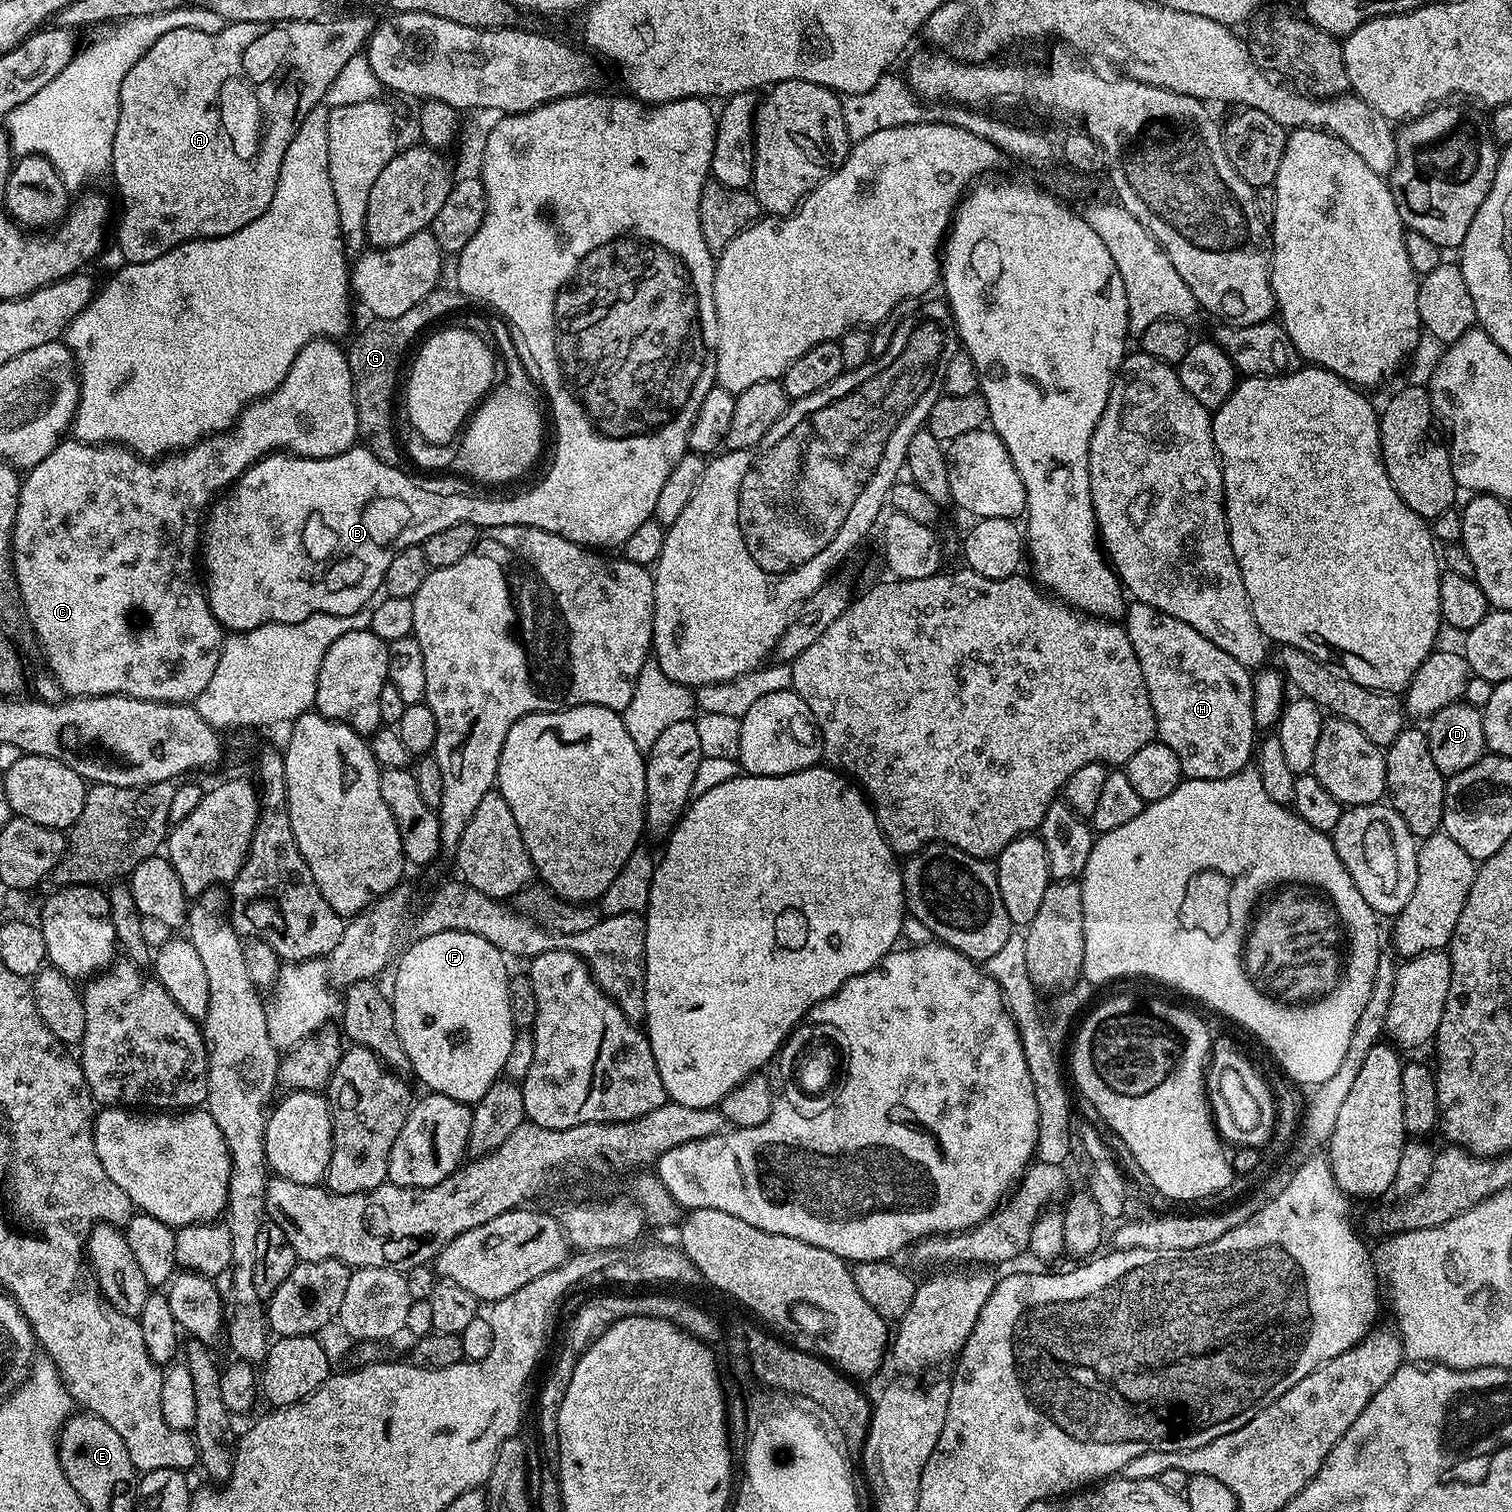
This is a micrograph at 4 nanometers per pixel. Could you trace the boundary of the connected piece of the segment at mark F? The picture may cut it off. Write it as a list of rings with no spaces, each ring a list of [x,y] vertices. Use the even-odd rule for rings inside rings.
[[[446,930],[442,934],[430,934],[429,936],[424,936],[421,940],[412,940],[399,953],[398,959],[394,964],[396,981],[392,984],[392,992],[390,990],[394,1026],[397,1027],[398,1038],[401,1039],[401,1045],[409,1056],[411,1071],[416,1071],[416,1076],[425,1084],[425,1089],[440,1092],[442,1095],[454,1098],[463,1104],[475,1106],[482,1098],[482,1094],[486,1094],[486,1090],[490,1090],[490,1086],[496,1080],[501,1079],[514,1035],[512,1019],[510,1018],[510,998],[508,997],[510,971],[508,972],[508,968],[504,963],[506,963],[504,953],[499,952],[490,942],[486,942],[486,938],[478,938],[478,934],[470,934],[462,930]]]

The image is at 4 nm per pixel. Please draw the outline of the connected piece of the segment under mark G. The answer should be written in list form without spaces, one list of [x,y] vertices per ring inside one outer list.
[[[437,287],[436,291],[426,294],[426,298],[418,302],[418,306],[406,310],[406,314],[398,314],[398,318],[373,319],[372,324],[366,325],[357,334],[356,341],[350,346],[347,345],[348,365],[358,414],[358,440],[383,464],[399,465],[400,456],[402,460],[402,448],[401,445],[400,448],[396,445],[396,432],[392,429],[392,395],[396,392],[396,375],[400,372],[404,351],[411,346],[412,339],[427,324],[442,319],[447,312],[458,311],[463,304],[466,304],[463,292],[444,287]]]

